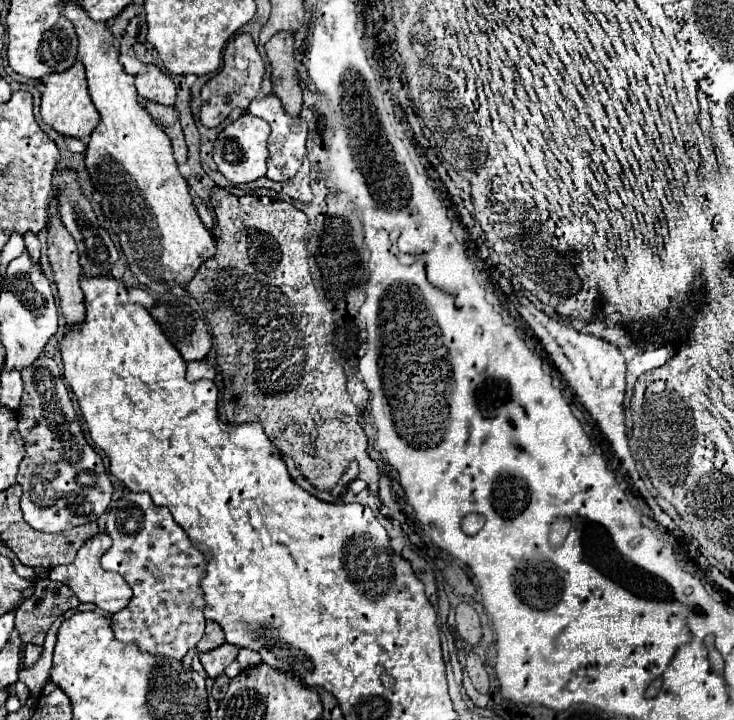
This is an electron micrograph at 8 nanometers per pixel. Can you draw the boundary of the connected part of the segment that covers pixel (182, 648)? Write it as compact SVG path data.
M125 490L123 496L109 506L107 514L107 534L113 540L111 550L103 556L101 566L105 570L119 572L125 582L133 588L133 598L123 612L111 616L115 638L121 642L135 642L141 650L151 654L165 654L181 660L187 650L195 648L195 644L203 638L205 632L205 594L201 590L201 578L205 576L205 554L199 552L183 528L173 520L169 508L155 506L151 496L141 492Z

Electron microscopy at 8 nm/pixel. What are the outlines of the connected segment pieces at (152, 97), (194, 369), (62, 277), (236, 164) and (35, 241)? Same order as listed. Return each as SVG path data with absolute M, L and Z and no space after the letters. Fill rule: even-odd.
M153 64L147 66L145 74L135 76L135 86L137 86L139 96L149 102L159 102L163 106L173 106L175 102L173 80Z
M207 360L189 362L189 364L187 364L187 380L189 380L189 382L197 382L197 380L203 380L203 378L213 380L215 374L217 374L215 368L213 368Z
M59 216L49 218L47 224L47 256L53 270L53 280L59 292L61 312L67 320L67 328L83 322L85 304L83 290L79 286L79 254L73 236L67 232Z
M245 112L241 118L227 124L227 128L217 136L213 158L217 164L217 170L233 184L249 184L261 176L265 176L267 166L265 160L269 156L267 150L267 138L271 134L271 128L261 118Z
M27 234L25 236L25 250L27 250L27 254L31 256L33 262L39 262L39 250L41 250L41 246L39 246L39 238L35 234Z

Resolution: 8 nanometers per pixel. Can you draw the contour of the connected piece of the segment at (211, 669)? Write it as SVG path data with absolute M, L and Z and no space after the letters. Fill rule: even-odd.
M225 642L225 644L221 644L219 648L215 648L215 650L211 650L211 652L199 654L199 658L201 658L201 664L203 664L205 672L207 672L211 678L217 678L217 676L223 674L223 670L237 658L237 654L239 654L239 648Z

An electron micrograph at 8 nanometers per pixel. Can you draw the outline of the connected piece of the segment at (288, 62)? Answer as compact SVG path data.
M277 32L265 44L267 58L273 66L273 94L283 102L283 108L291 116L299 116L301 112L301 88L299 76L295 68L293 56L293 34L291 32Z

